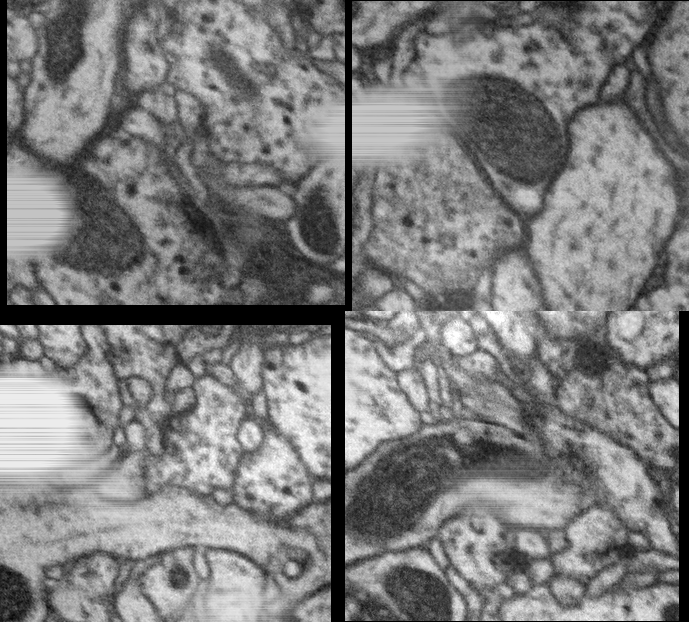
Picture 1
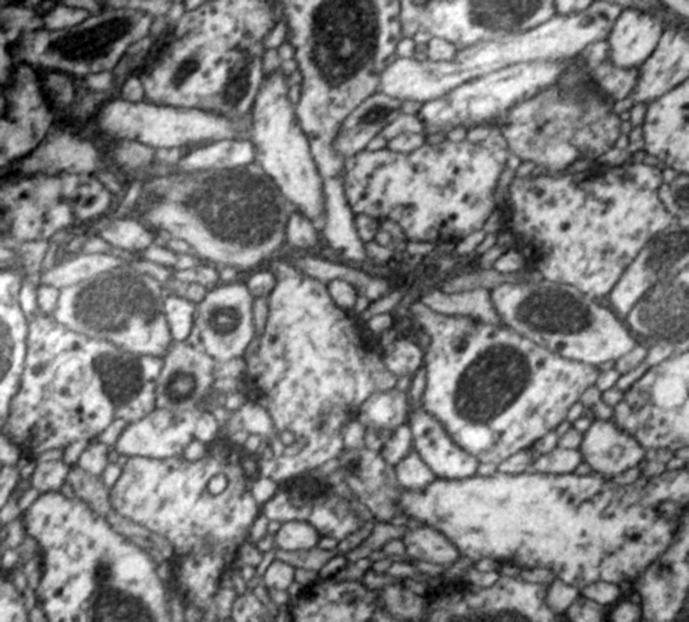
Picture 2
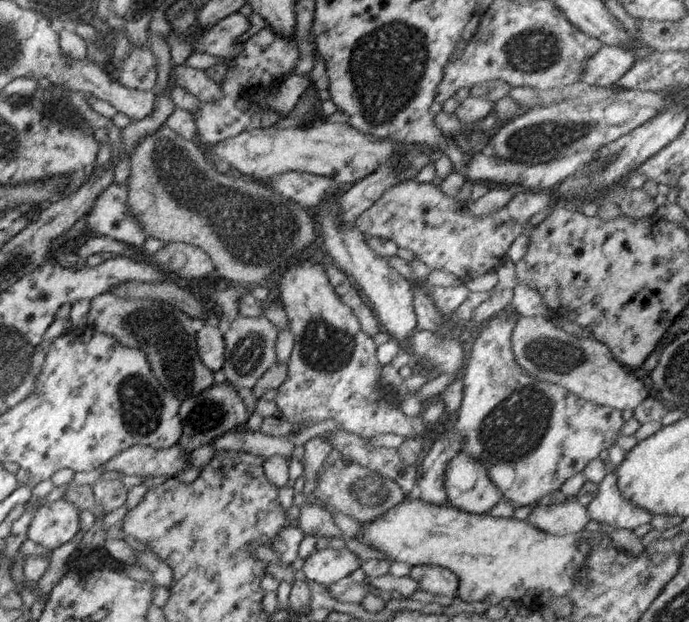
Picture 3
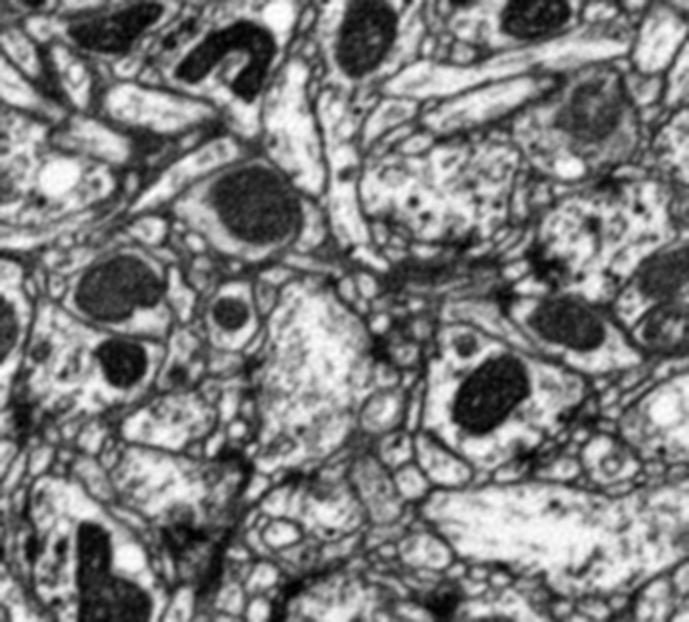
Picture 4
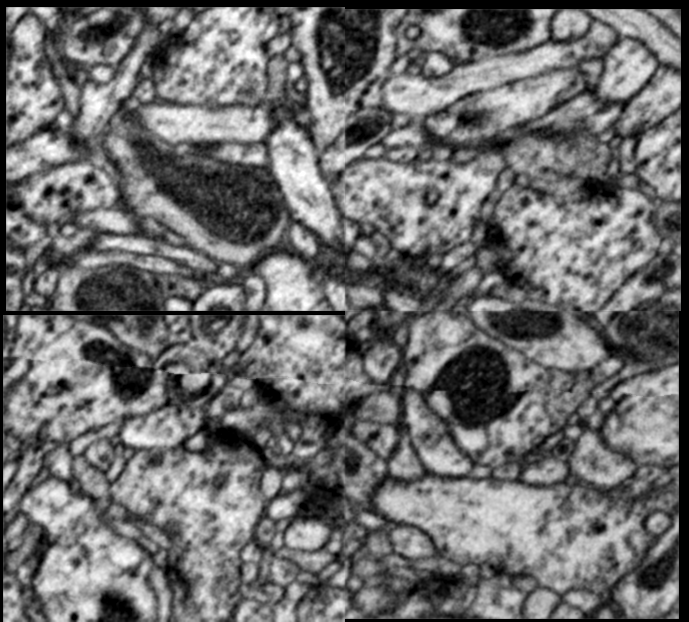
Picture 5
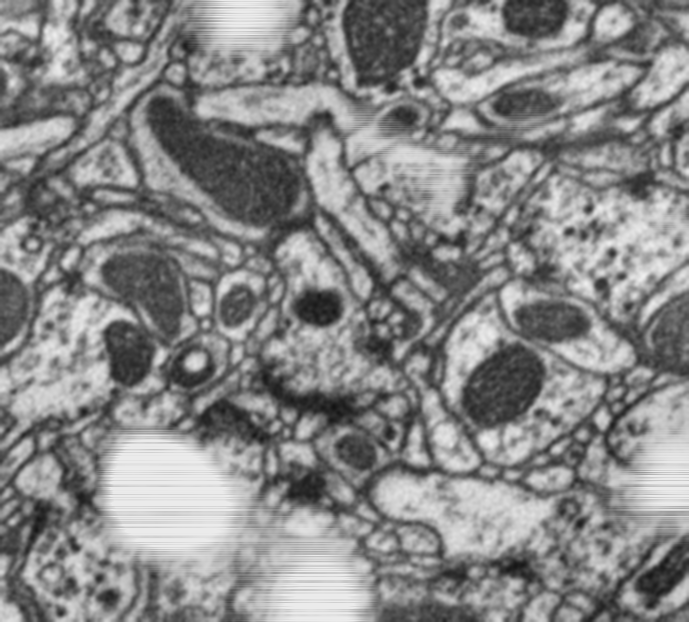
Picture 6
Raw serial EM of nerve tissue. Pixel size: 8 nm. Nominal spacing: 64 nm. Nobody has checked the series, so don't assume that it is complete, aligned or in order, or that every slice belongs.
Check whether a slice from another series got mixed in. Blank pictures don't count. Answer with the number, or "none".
1

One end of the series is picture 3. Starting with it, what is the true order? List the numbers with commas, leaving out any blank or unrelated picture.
3, 6, 5, 2, 4

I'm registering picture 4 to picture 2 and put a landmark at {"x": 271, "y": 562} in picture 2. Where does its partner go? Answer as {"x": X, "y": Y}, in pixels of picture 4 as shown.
{"x": 260, "y": 557}

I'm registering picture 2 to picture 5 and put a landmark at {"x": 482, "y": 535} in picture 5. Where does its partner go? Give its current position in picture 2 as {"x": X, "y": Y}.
{"x": 492, "y": 531}

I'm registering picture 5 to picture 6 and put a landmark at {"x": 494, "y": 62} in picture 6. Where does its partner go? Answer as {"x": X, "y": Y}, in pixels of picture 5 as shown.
{"x": 449, "y": 73}

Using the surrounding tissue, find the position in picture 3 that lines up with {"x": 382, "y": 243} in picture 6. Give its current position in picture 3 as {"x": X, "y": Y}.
{"x": 393, "y": 285}

